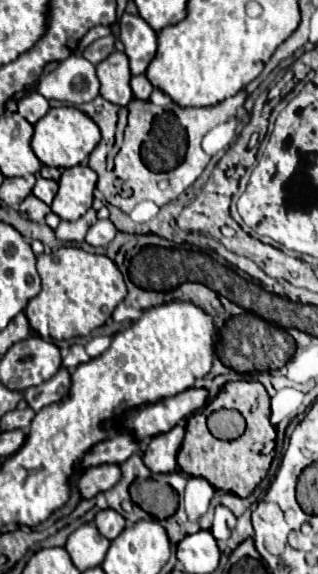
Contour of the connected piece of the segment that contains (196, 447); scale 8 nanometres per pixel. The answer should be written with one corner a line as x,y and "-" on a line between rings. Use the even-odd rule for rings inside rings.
246,380
228,382
206,408
188,418
186,436
178,452
178,466
190,476
206,478
216,490
224,490
240,498
246,498
254,492
254,488
260,484
260,480
266,476
272,464
274,440
276,430
270,424
270,396
266,388
260,382
246,382
-
220,408
236,409
244,416
246,429
242,434
242,440
224,442
208,434
206,416

